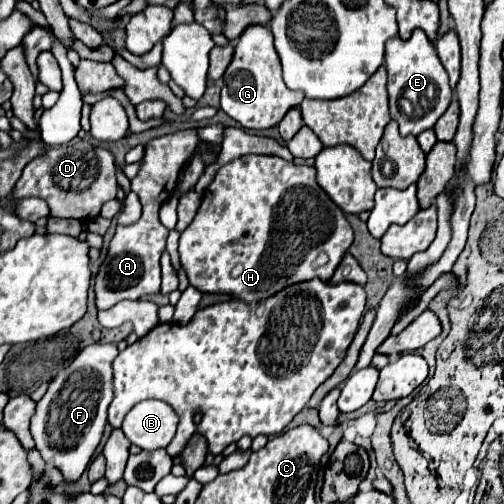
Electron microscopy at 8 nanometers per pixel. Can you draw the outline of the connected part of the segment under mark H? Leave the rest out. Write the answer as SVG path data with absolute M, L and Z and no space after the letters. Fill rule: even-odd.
M245 154L225 164L203 194L197 216L181 234L179 256L187 270L189 284L201 292L225 292L243 302L261 302L281 288L311 278L329 280L353 242L353 230L343 210L315 182L315 168L293 164L279 156ZM319 254L327 254L327 262L315 266Z

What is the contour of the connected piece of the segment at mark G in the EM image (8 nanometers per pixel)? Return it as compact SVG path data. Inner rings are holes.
M251 24L245 28L245 32L237 38L233 60L223 78L225 84L221 90L221 108L245 128L265 130L277 126L285 112L299 106L303 100L303 94L289 90L281 78L281 60L277 58L269 26Z

